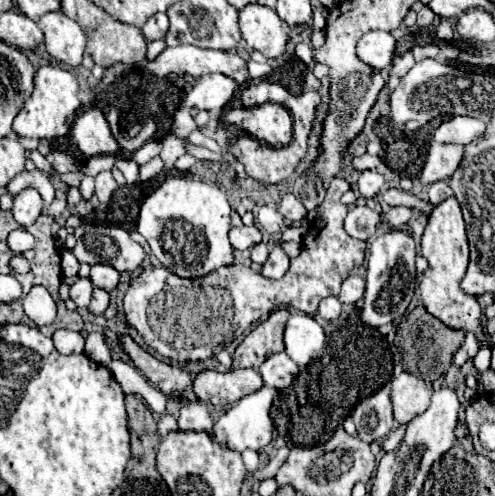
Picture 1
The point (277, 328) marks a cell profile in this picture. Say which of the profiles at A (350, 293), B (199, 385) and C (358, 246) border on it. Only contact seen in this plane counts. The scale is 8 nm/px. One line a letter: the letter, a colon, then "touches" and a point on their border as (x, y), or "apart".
A: apart
B: touches (244, 368)
C: touches (269, 314)

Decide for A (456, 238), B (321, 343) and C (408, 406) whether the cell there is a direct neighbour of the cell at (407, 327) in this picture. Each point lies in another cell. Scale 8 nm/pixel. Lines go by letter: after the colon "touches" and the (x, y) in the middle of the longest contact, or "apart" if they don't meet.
A: touches (441, 320)
B: apart
C: touches (417, 375)

